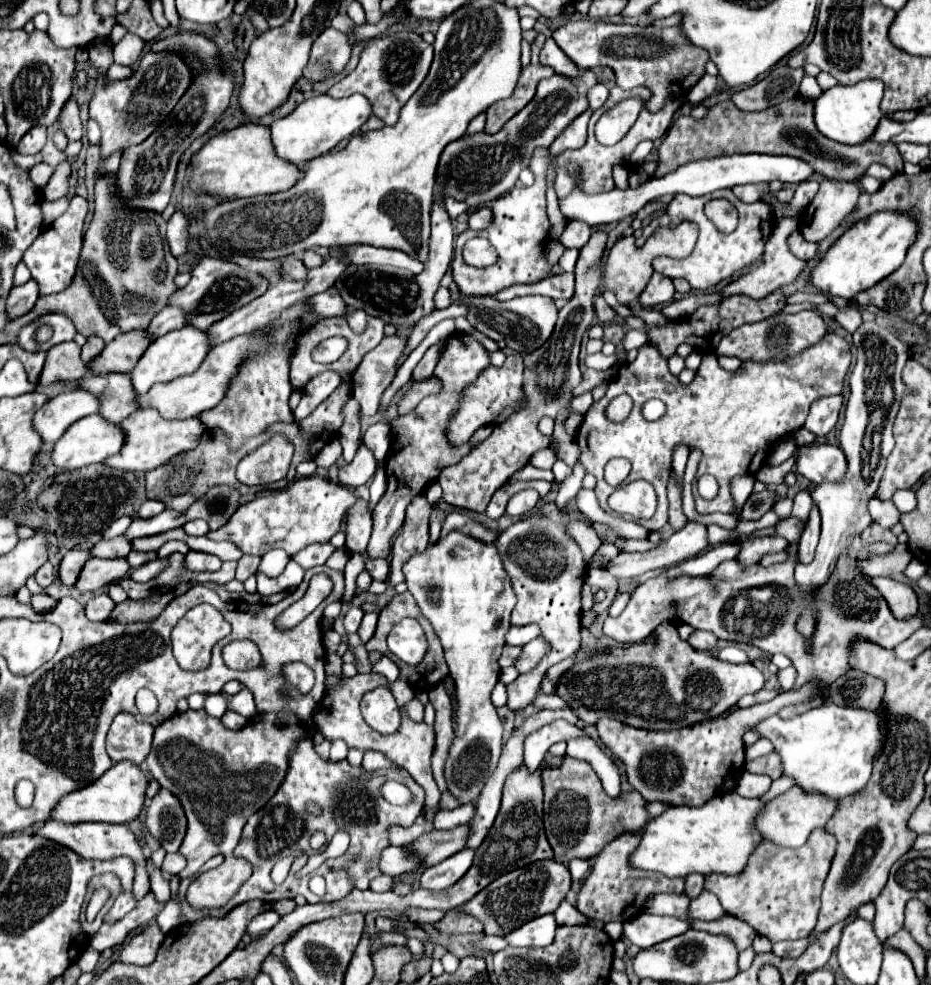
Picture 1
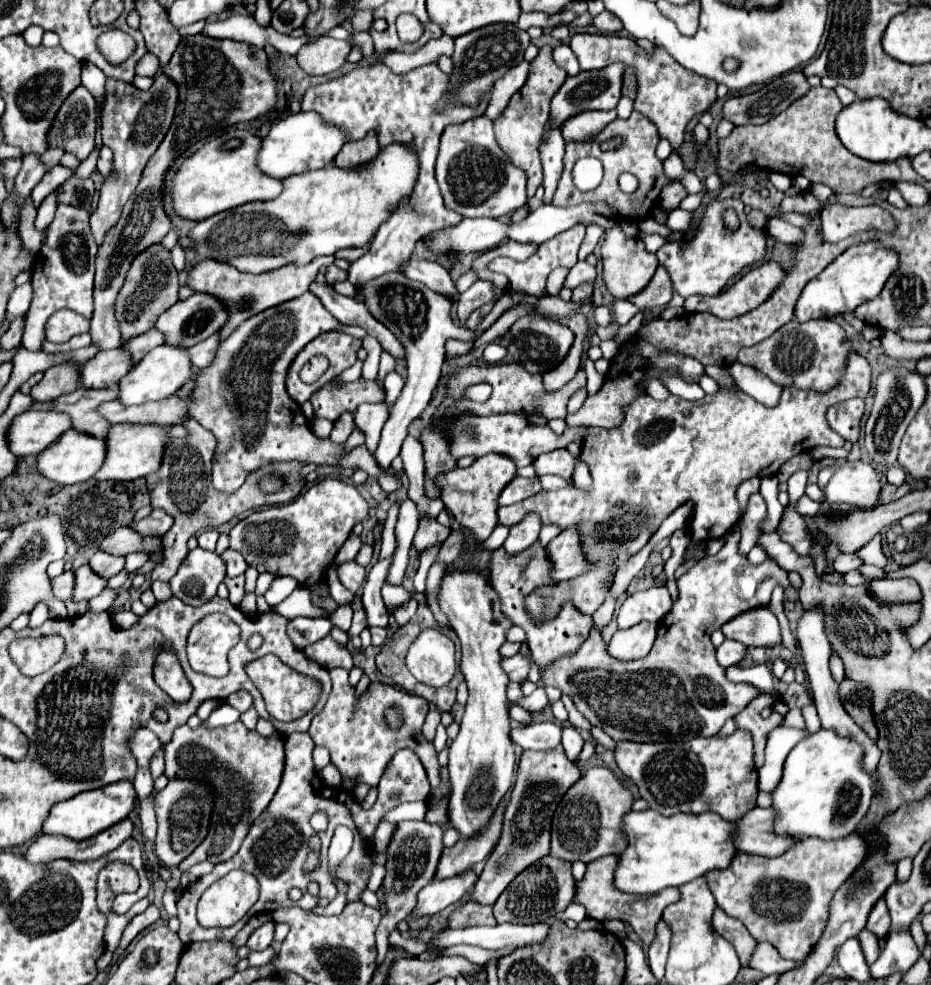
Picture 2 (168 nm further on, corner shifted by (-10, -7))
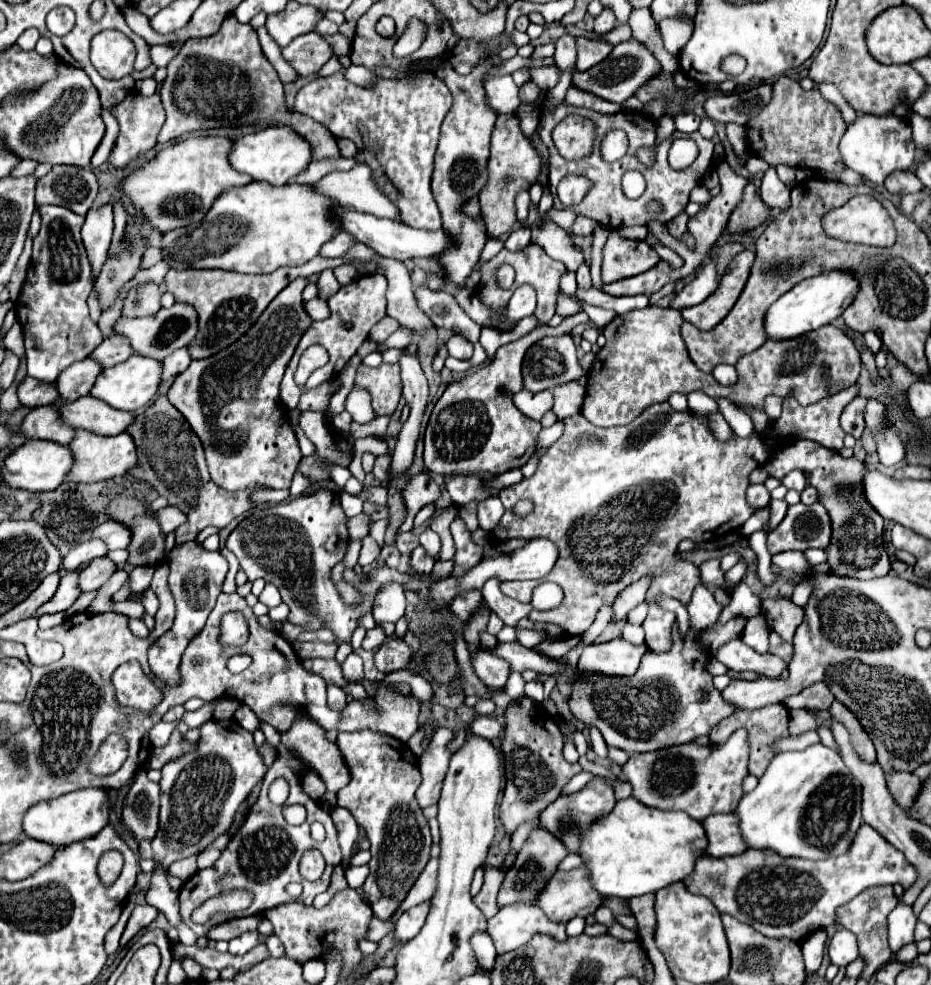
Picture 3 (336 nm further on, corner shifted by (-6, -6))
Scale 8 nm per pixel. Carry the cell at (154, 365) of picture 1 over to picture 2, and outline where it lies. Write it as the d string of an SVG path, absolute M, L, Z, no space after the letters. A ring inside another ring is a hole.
M159 345L155 347L155 351L147 353L125 377L123 383L119 383L119 399L123 405L141 405L143 401L159 401L165 399L169 395L173 395L175 391L179 391L191 377L193 373L193 365L189 359L189 353L185 347L181 345Z

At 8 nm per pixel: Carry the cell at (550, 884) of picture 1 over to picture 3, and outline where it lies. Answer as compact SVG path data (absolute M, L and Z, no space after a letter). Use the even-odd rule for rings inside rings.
M537 828L529 834L529 838L525 840L513 868L507 872L505 882L499 890L499 898L497 904L499 906L507 906L511 902L535 902L535 894L539 894L539 890L543 890L543 882L547 882L547 878L557 870L559 862L569 854L569 850L565 848L565 844L551 834L545 828Z

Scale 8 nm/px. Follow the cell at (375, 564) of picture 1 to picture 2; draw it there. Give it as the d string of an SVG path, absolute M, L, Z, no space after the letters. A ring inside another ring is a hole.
M389 581L383 585L383 599L385 599L385 605L389 609L399 605L399 603L405 603L409 597L411 597L411 593L401 585L391 585Z

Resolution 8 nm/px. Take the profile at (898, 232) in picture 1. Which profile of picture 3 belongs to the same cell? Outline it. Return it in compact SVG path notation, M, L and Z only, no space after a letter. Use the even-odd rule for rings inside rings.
M839 270L831 274L819 274L815 278L803 280L799 286L793 286L789 292L785 292L777 302L773 302L763 318L765 326L765 336L781 342L781 340L791 340L799 338L811 330L817 330L831 320L839 318L843 310L851 304L851 298L855 298L855 280L851 274L843 274Z

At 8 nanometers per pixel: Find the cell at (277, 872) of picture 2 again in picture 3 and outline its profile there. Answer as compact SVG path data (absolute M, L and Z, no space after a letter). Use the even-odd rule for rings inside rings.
M277 756L277 760L271 764L269 772L265 774L263 778L263 784L261 784L261 792L259 792L259 798L257 802L251 806L251 810L247 812L245 816L245 822L243 826L237 830L237 834L231 838L231 842L223 848L219 860L211 866L211 868L205 868L205 870L199 870L193 878L189 878L181 890L179 890L179 902L181 902L181 914L183 914L183 920L185 924L197 934L197 936L205 936L205 932L211 928L230 920L231 918L255 916L259 912L265 912L273 906L279 906L285 902L285 886L289 882L301 882L303 884L303 896L295 898L295 902L301 902L301 904L311 904L313 898L321 892L325 892L329 888L329 878L331 878L331 872L333 872L333 864L339 864L341 862L341 850L339 850L339 842L337 842L337 832L335 832L335 826L333 826L333 820L331 816L321 808L319 802L311 800L301 784L297 782L297 776L291 772L291 768L287 766L287 760L283 756ZM275 778L285 778L289 782L289 798L285 804L303 804L307 808L307 822L321 822L327 830L327 838L319 844L313 844L311 840L311 834L309 834L309 826L301 824L301 826L289 826L285 820L283 820L283 814L281 814L281 806L273 806L271 800L267 798L267 790L271 786L271 782ZM309 848L315 848L315 850L321 850L325 862L327 862L327 868L323 872L323 876L317 880L317 882L307 882L301 874L299 874L299 860L303 856L305 850ZM225 890L249 890L253 892L253 902L249 908L241 910L241 912L219 912L219 914L213 914L210 921L205 924L195 924L191 920L191 914L195 908L199 908L205 900L217 896L219 892L225 892Z

